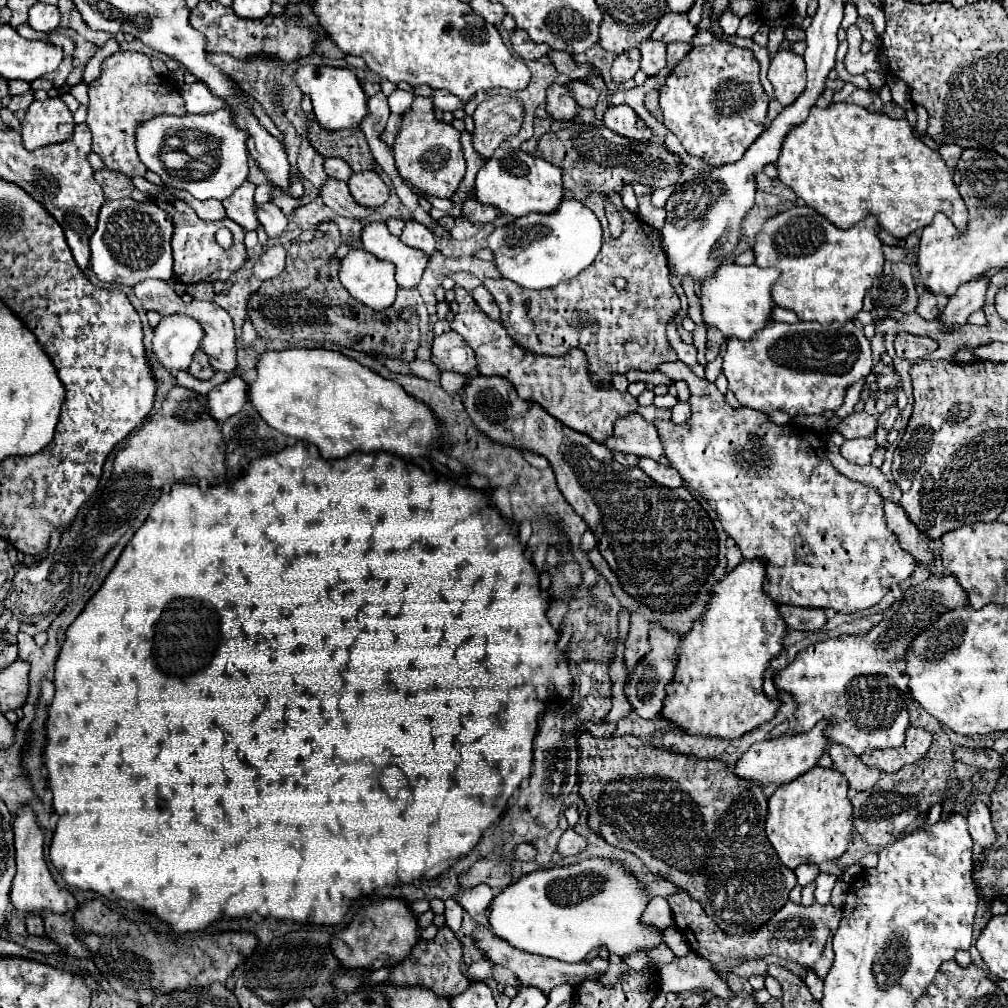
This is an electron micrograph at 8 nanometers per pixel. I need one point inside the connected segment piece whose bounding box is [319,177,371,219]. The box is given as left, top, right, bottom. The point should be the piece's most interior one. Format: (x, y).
(335, 194)

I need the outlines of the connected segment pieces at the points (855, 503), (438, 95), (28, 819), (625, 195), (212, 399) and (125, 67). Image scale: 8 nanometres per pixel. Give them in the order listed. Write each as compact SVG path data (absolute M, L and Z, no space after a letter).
M683 361L663 363L659 371L669 379L683 379L691 391L691 419L687 419L687 423L677 425L655 419L665 455L685 483L709 501L723 529L739 545L743 557L767 561L763 589L775 603L823 609L831 605L841 613L867 609L879 603L893 583L905 581L915 571L915 559L909 551L899 547L897 537L887 529L883 497L875 487L851 481L833 467L825 453L823 433L795 425L777 425L761 411L727 405L717 385L699 379Z
M437 89L433 93L433 103L441 111L455 111L455 109L463 109L465 107L465 103L459 97L455 97L455 95L451 95L449 91L443 91L443 89Z
M21 807L17 811L17 819L13 823L15 831L15 859L17 859L17 873L11 885L9 899L13 907L21 913L39 913L39 911L51 911L51 913L67 913L67 911L77 911L77 899L67 891L67 889L57 889L57 883L53 881L45 859L43 859L43 833L35 823L35 815L29 807Z
M625 185L625 187L621 189L619 195L621 195L621 199L623 199L623 205L625 205L629 211L637 213L639 205L637 205L637 199L635 199L635 193L633 193L633 187L631 187L631 185Z
M233 375L223 385L217 385L207 397L211 417L223 423L247 405L247 381Z
M117 51L107 57L101 65L101 77L89 85L89 105L87 105L87 127L93 135L91 149L103 159L105 167L129 177L143 177L147 167L139 163L135 151L135 127L143 119L153 119L155 115L187 115L185 101L177 89L177 83L151 69L151 61L145 53Z

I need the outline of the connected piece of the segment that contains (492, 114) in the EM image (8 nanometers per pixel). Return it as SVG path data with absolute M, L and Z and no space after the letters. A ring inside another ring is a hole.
M491 95L477 105L473 119L473 145L485 159L489 159L507 137L517 135L521 129L521 119L513 119L505 111L505 105L497 103Z

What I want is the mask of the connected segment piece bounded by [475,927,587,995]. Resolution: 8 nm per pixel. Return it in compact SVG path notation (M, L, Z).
M477 929L475 931L475 939L479 943L479 947L483 949L483 953L495 961L497 965L503 965L507 969L511 969L523 985L535 985L539 987L545 995L549 995L549 991L555 987L555 985L561 985L561 983L569 983L571 987L579 987L579 983L583 979L587 979L587 971L577 971L577 965L575 963L563 963L563 961L557 961L557 959L549 959L549 957L543 957L543 955L533 955L533 953L527 953L527 951L519 951L515 947L511 947L505 939L499 939L497 935L493 935L489 929Z

